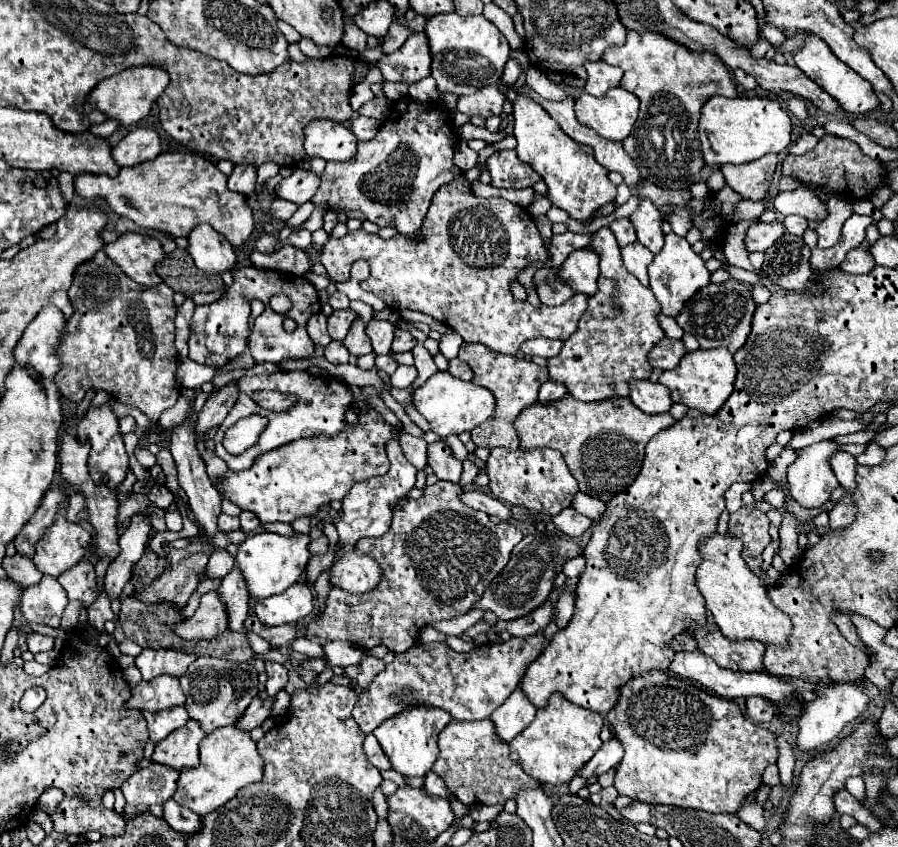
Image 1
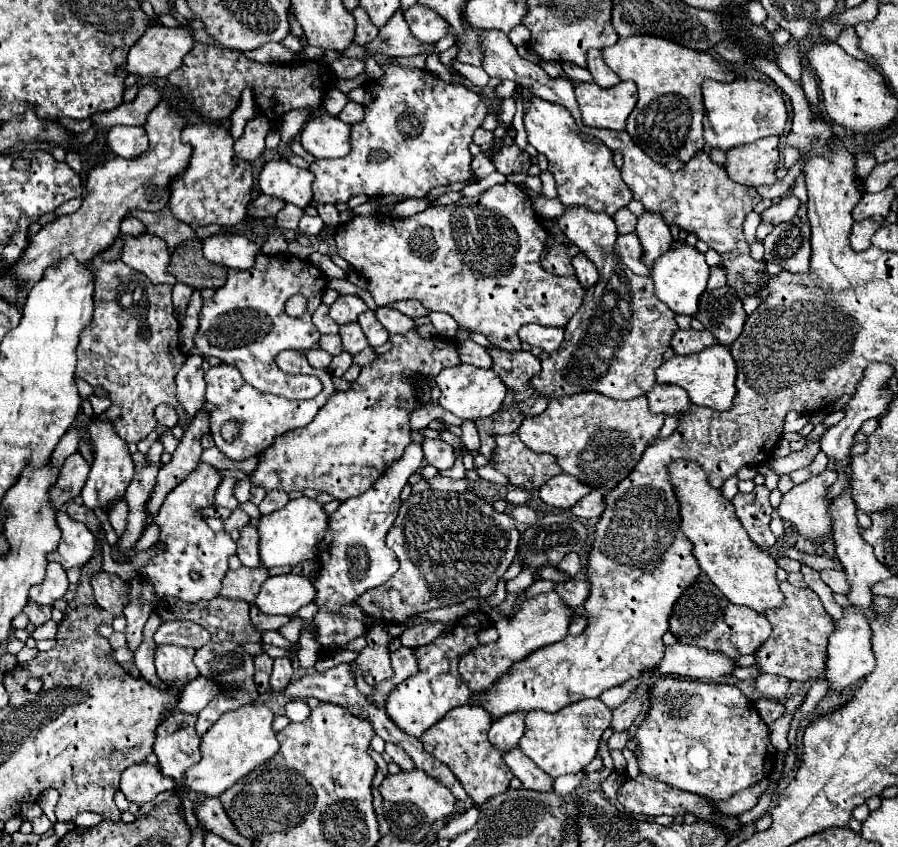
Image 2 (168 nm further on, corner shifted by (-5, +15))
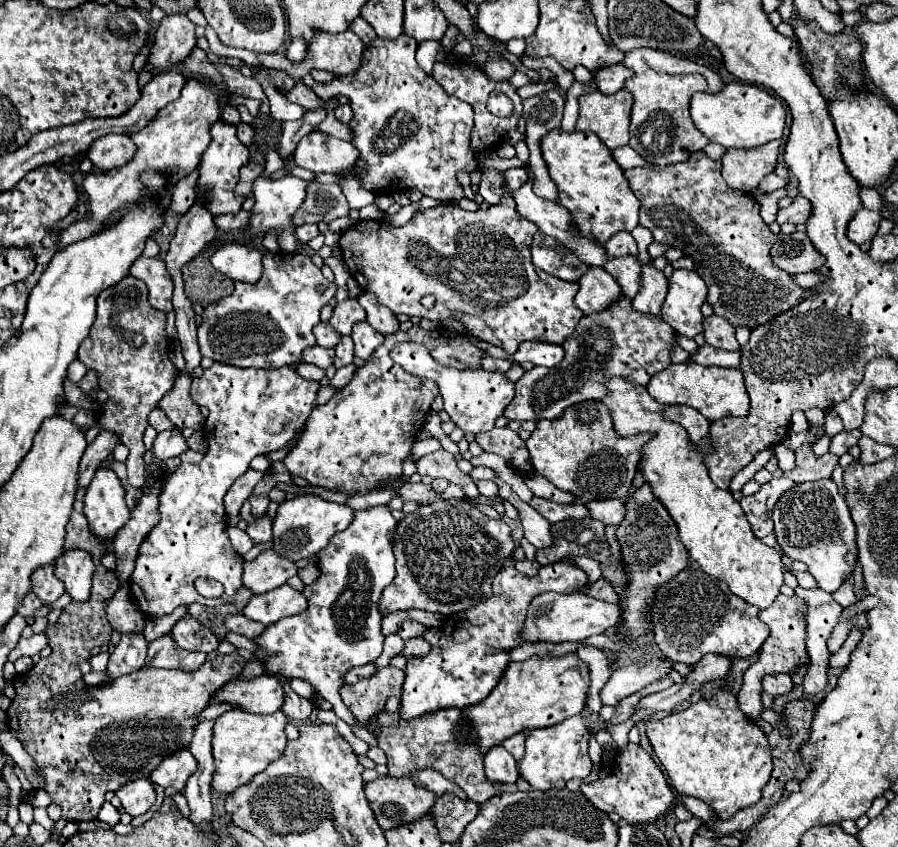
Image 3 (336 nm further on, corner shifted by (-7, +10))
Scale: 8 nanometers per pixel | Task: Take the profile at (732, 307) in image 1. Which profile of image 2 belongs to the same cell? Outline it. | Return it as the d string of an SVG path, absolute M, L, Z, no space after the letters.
M723 286L703 292L695 318L719 340L719 344L731 346L743 330L747 312L735 288Z

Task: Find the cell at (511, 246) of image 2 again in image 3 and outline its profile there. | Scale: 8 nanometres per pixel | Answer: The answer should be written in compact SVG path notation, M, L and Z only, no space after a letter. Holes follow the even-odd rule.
M513 197L501 199L499 205L491 205L487 211L463 211L457 205L449 207L433 207L415 211L413 219L403 227L393 227L387 221L359 221L353 229L341 235L341 251L343 261L349 267L349 273L361 289L371 291L377 301L389 307L395 315L405 313L409 317L427 317L435 321L443 321L447 317L457 317L465 325L465 329L491 345L501 347L505 353L515 355L523 341L543 341L561 345L577 327L583 313L573 303L579 285L561 281L541 269L535 271L531 263L529 245L533 241L533 231L537 227L523 217L517 217ZM425 295L435 297L435 305L431 309L421 305Z

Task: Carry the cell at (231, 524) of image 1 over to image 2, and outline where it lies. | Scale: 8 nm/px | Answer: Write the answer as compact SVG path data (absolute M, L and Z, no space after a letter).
M233 476L223 478L223 482L219 484L219 488L215 492L215 506L229 508L229 510L235 510L239 506L239 502L237 502L237 498L233 494L233 486L235 486L235 478Z

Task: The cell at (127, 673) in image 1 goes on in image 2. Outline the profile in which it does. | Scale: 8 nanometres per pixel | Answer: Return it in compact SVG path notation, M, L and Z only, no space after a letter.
M203 676L191 680L191 684L187 684L187 688L181 690L179 700L177 700L177 712L185 712L185 714L199 714L205 704L215 698L215 692L219 692L219 688L215 688L215 684L211 684L211 680L203 680Z

